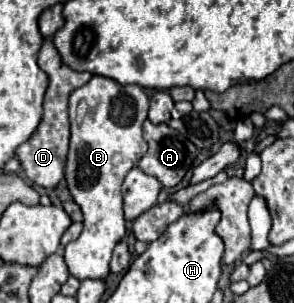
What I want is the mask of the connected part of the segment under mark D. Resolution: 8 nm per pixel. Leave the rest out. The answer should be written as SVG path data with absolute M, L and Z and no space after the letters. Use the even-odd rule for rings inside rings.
M44 41L42 49L40 49L40 55L38 55L38 65L48 75L48 91L46 91L46 99L44 99L44 117L40 121L38 131L32 135L32 139L18 147L16 157L20 159L22 169L26 171L26 177L32 183L50 189L50 187L56 187L60 181L64 181L64 163L66 163L68 139L70 139L68 97L78 87L86 85L92 79L92 75L90 73L78 73L78 71L72 71L70 67L66 67L60 61L60 55L54 49L52 41Z

